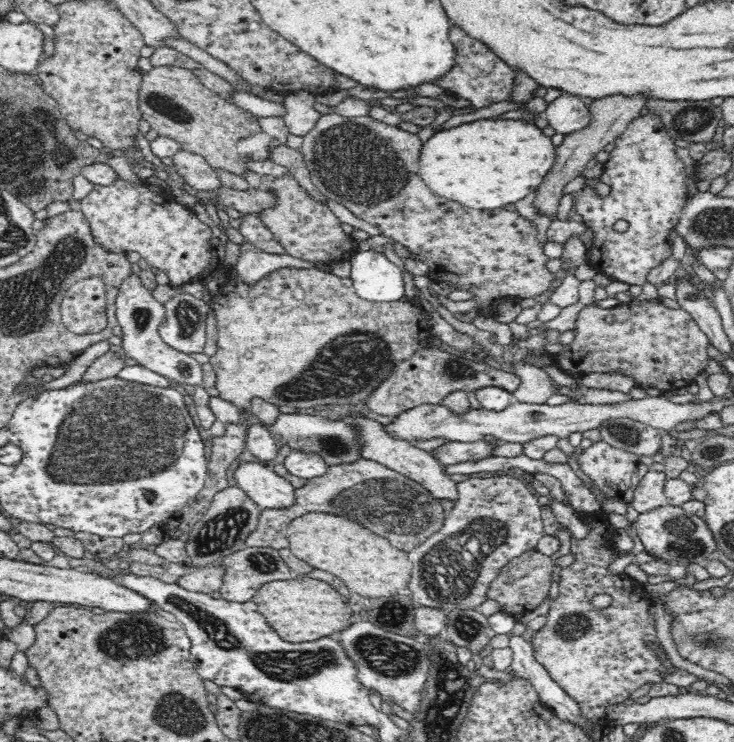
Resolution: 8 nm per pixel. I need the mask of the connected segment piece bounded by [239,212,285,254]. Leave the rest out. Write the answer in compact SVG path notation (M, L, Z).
M240 212L240 233L244 239L250 241L254 247L270 254L284 254L284 246L274 238L274 234L266 227L262 220L253 213Z

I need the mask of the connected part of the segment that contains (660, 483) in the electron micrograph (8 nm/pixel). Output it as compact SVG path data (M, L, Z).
M649 470L634 489L633 508L639 513L643 513L659 506L668 505L668 497L664 494L666 481L664 471Z

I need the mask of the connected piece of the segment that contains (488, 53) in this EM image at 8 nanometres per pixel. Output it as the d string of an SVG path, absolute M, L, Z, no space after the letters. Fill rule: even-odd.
M450 24L450 41L456 49L454 66L434 85L451 90L456 97L470 100L476 109L482 109L492 103L502 102L511 98L514 87L514 69L508 66L497 54L494 54L486 44L472 38L466 31Z

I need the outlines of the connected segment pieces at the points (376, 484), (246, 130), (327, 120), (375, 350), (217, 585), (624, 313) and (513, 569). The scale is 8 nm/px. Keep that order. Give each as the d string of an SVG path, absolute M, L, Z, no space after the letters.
M358 459L350 464L329 466L324 474L306 480L306 484L294 490L296 502L290 508L264 509L260 512L258 524L254 531L251 531L245 540L248 547L270 547L274 550L289 548L287 528L294 518L310 512L322 512L345 516L355 520L364 528L371 530L374 534L388 539L392 546L409 553L427 538L437 533L445 521L445 511L442 509L439 500L420 483L410 480L407 476L390 470L387 466L368 459Z
M154 66L146 73L142 71L139 110L151 129L176 140L182 150L202 156L213 169L226 170L237 176L250 172L246 164L248 159L240 156L237 146L242 138L260 132L259 118L206 88L191 70Z
M336 114L322 115L313 130L310 130L304 137L304 143L302 144L302 153L304 154L304 162L308 171L310 171L311 180L320 192L328 199L343 204L350 212L356 217L366 220L368 224L378 227L378 230L390 240L397 241L410 251L410 258L421 260L428 265L428 276L432 281L445 281L448 284L453 284L454 289L468 290L473 293L473 298L478 300L479 306L475 308L479 314L483 316L495 316L496 306L502 304L502 302L508 302L510 300L520 301L524 298L532 298L538 296L546 290L552 288L552 280L554 277L558 277L557 274L550 272L547 267L548 257L544 255L543 246L538 242L537 228L530 220L522 217L518 211L510 211L503 208L497 208L494 210L478 210L462 206L460 203L448 200L436 193L433 193L428 185L422 180L419 174L420 170L420 152L422 150L422 140L420 140L417 134L410 134L410 132L404 132L397 126L388 126L384 122L378 122L370 116L358 116L356 118L348 118L346 116L339 116Z
M293 266L282 267L266 274L262 280L258 280L254 284L246 284L234 271L230 278L220 286L218 293L212 296L208 306L213 310L218 329L217 351L214 356L209 358L209 362L215 371L215 387L218 389L220 398L231 402L242 412L250 410L254 398L261 398L283 410L293 411L300 408L320 406L320 404L340 404L340 406L344 406L344 404L358 404L362 400L366 402L373 390L392 374L394 365L409 359L420 347L425 346L427 339L432 334L430 313L412 300L400 299L394 302L364 300L357 295L350 278L340 278L332 272L328 273L315 267L309 269L294 268Z
M219 563L189 570L189 574L178 578L177 586L184 590L210 595L220 591L224 582L225 568Z
M656 299L631 300L607 309L585 306L573 329L573 341L554 352L559 369L573 378L584 373L621 372L632 378L636 387L672 393L694 383L708 364L709 338L691 314L682 308L668 308Z
M528 550L508 562L498 579L490 586L487 598L501 606L501 612L512 617L524 615L527 611L534 610L549 596L551 578L556 576L557 567L554 566L549 556L535 550Z

